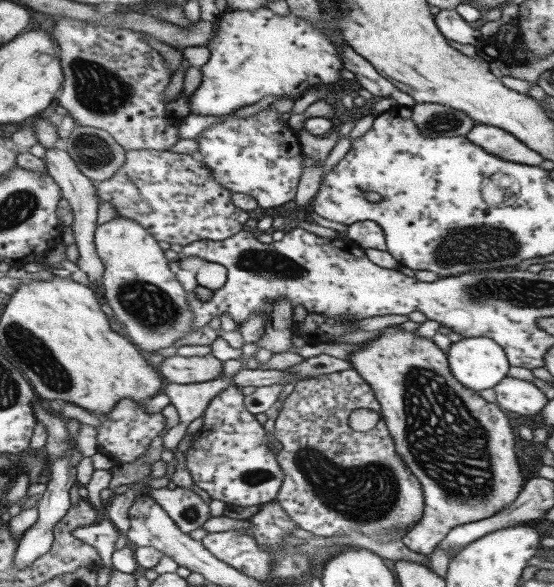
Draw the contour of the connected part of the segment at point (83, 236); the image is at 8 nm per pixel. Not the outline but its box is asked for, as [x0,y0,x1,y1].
[43,146,105,283]

